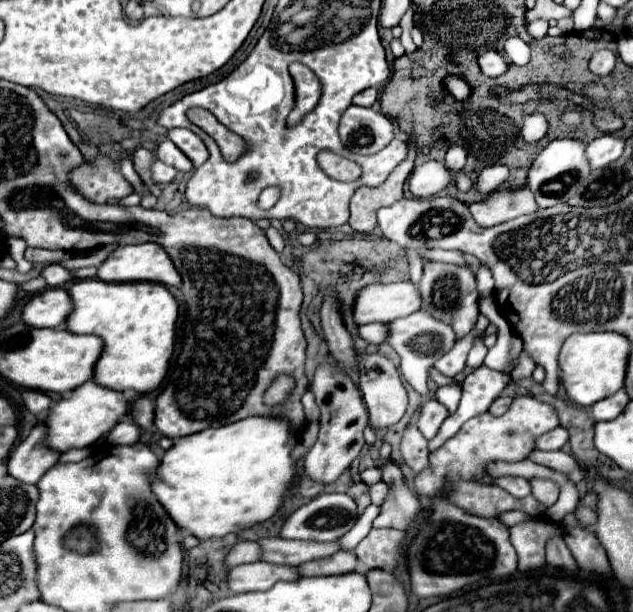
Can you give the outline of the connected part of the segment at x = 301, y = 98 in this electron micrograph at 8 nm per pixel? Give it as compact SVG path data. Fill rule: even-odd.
M292 63L290 75L294 81L294 109L290 111L290 115L286 119L288 127L300 123L302 117L306 113L310 113L320 99L320 81L306 65Z

